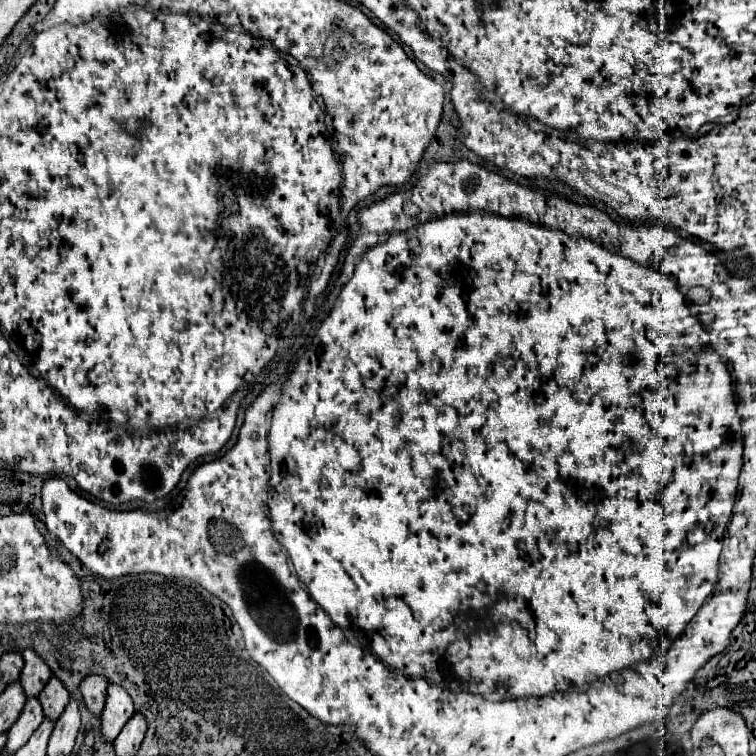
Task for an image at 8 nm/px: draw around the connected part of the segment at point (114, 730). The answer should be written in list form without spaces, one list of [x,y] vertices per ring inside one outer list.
[[[109,684],[105,710],[101,712],[101,734],[105,742],[113,742],[127,720],[135,714],[131,696],[117,684]]]

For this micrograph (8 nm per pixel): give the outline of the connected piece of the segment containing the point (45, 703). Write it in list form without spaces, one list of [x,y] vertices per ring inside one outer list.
[[[55,676],[49,680],[49,684],[45,686],[45,690],[39,694],[43,712],[49,720],[57,720],[61,716],[61,712],[65,710],[65,706],[69,704],[69,692],[67,688],[61,684],[61,680],[57,680]]]

